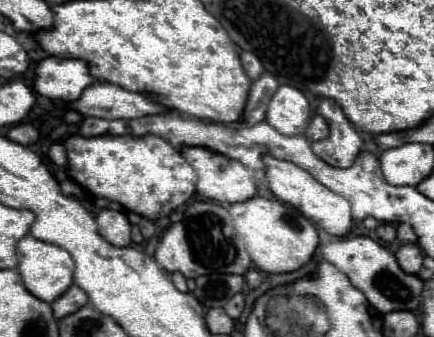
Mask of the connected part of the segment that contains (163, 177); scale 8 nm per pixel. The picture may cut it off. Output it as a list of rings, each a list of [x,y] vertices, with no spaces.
[[[70,136],[64,144],[68,152],[68,174],[80,186],[90,190],[94,196],[118,202],[144,218],[148,218],[148,212],[154,212],[150,220],[166,216],[188,202],[196,190],[194,168],[176,148],[158,136]]]

